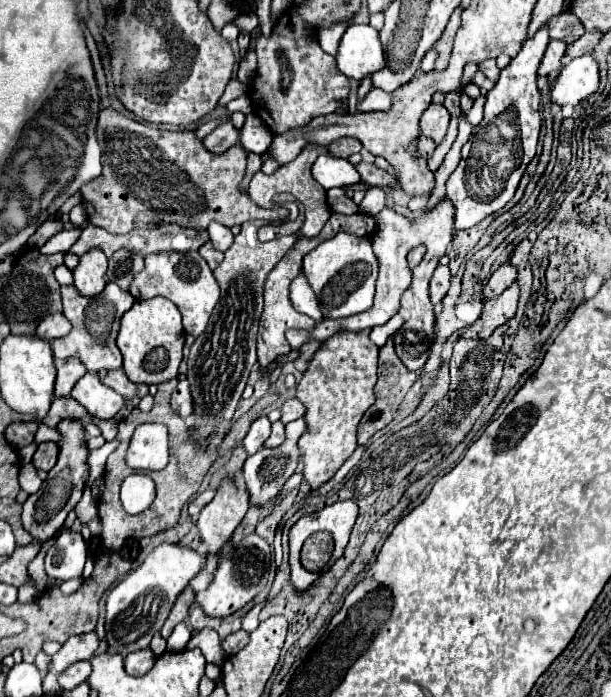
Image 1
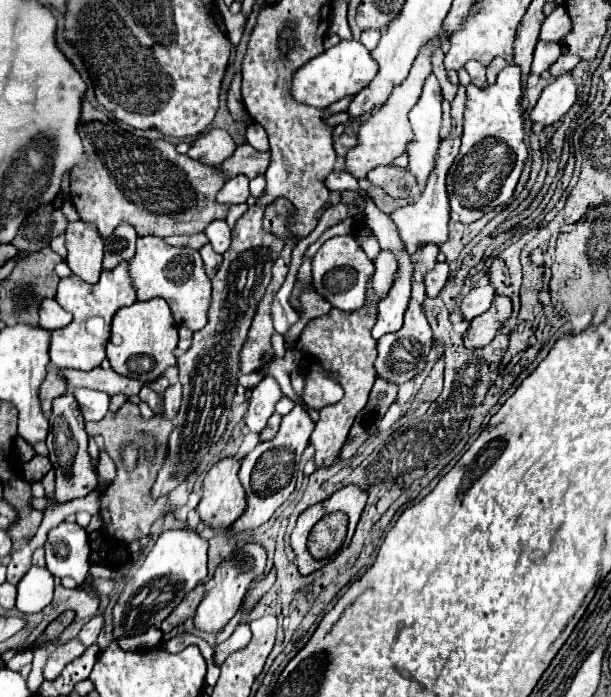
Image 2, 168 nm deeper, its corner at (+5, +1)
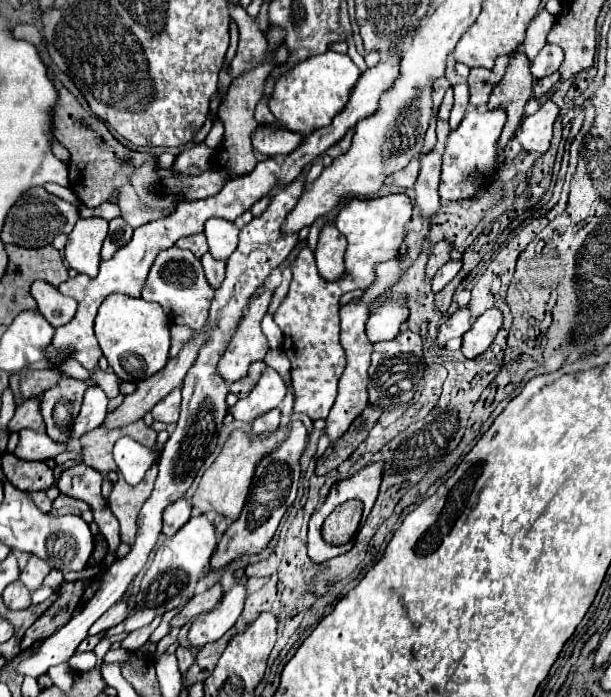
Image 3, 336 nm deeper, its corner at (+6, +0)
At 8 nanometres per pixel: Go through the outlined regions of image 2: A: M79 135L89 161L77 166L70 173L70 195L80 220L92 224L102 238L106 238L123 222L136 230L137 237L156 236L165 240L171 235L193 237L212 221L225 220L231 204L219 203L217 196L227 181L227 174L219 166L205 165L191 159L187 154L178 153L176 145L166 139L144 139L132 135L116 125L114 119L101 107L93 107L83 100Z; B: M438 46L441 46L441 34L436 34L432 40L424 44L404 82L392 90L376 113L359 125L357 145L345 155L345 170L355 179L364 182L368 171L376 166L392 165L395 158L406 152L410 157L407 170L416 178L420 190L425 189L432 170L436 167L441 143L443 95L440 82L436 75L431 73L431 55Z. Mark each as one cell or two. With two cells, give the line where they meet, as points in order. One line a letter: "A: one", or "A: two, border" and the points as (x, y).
A: one
B: two, border (430, 71), (419, 97), (409, 110), (408, 124), (412, 136), (406, 143), (406, 151)

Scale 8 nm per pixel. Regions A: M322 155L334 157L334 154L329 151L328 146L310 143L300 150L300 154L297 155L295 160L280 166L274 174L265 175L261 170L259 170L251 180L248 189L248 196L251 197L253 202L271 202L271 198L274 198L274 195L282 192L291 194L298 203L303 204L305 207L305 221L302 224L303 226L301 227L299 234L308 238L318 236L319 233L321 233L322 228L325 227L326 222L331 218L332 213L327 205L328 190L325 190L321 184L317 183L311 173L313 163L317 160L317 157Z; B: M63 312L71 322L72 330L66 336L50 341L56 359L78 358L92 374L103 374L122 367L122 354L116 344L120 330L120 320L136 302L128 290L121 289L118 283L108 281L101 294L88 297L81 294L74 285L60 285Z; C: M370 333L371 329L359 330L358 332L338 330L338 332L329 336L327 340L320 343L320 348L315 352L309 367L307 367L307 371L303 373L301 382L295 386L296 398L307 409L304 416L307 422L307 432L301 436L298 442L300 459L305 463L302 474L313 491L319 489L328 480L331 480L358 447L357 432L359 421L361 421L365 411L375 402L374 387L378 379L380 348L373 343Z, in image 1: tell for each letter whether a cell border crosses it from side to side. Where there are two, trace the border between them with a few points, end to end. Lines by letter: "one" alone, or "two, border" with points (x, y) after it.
A: one
B: one
C: one

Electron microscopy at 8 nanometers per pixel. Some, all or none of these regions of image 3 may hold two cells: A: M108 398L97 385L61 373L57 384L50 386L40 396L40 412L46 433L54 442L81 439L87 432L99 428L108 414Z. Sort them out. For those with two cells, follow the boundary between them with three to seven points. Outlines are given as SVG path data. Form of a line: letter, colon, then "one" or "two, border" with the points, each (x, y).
A: two, border (90, 383), (84, 392), (78, 414), (70, 426), (70, 436), (72, 438)

